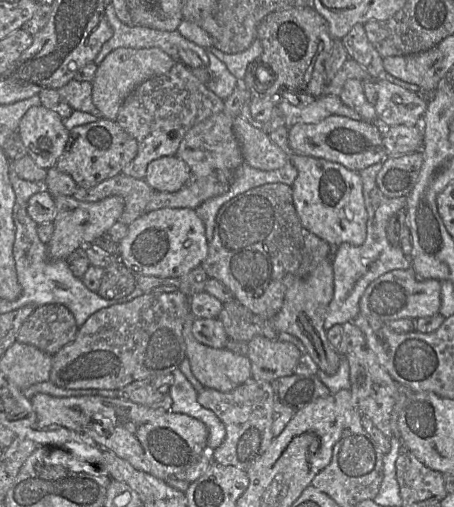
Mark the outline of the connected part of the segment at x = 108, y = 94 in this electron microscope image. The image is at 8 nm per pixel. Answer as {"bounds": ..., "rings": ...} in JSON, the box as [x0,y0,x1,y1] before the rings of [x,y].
{"bounds":[92,48,175,121],"rings":[[[117,48],[98,66],[92,80],[92,99],[101,113],[101,117],[116,121],[119,110],[129,94],[142,82],[168,73],[175,64],[160,48]]]}

